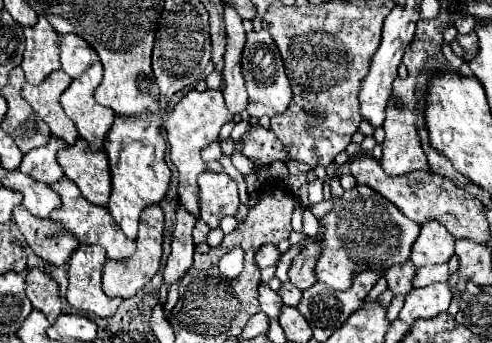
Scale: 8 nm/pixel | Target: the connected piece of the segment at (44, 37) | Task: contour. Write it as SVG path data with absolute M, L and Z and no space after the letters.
M39 17L37 25L25 27L25 53L23 53L23 71L25 79L31 85L39 85L45 77L57 69L59 65L59 49L57 49L57 31L49 25L45 17Z

